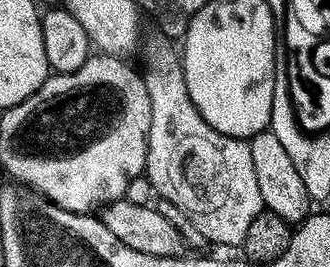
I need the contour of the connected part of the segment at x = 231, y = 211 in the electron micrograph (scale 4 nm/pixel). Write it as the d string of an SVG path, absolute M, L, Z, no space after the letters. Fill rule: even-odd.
M156 35L152 40L145 42L142 47L142 55L144 51L144 67L142 66L142 74L144 77L144 84L146 85L146 93L150 99L150 129L148 130L148 156L144 162L144 170L147 179L152 183L153 192L157 196L166 198L167 201L172 201L186 213L186 217L194 223L195 228L200 233L204 234L207 242L214 245L214 243L236 243L236 245L243 244L246 237L246 229L250 229L250 225L254 221L254 217L265 210L264 202L262 201L262 193L258 189L258 177L254 173L254 165L252 158L248 152L248 143L243 139L231 139L228 135L218 133L211 125L203 119L198 113L196 107L188 97L188 90L184 84L184 64L174 52L168 48L168 43L162 36Z

